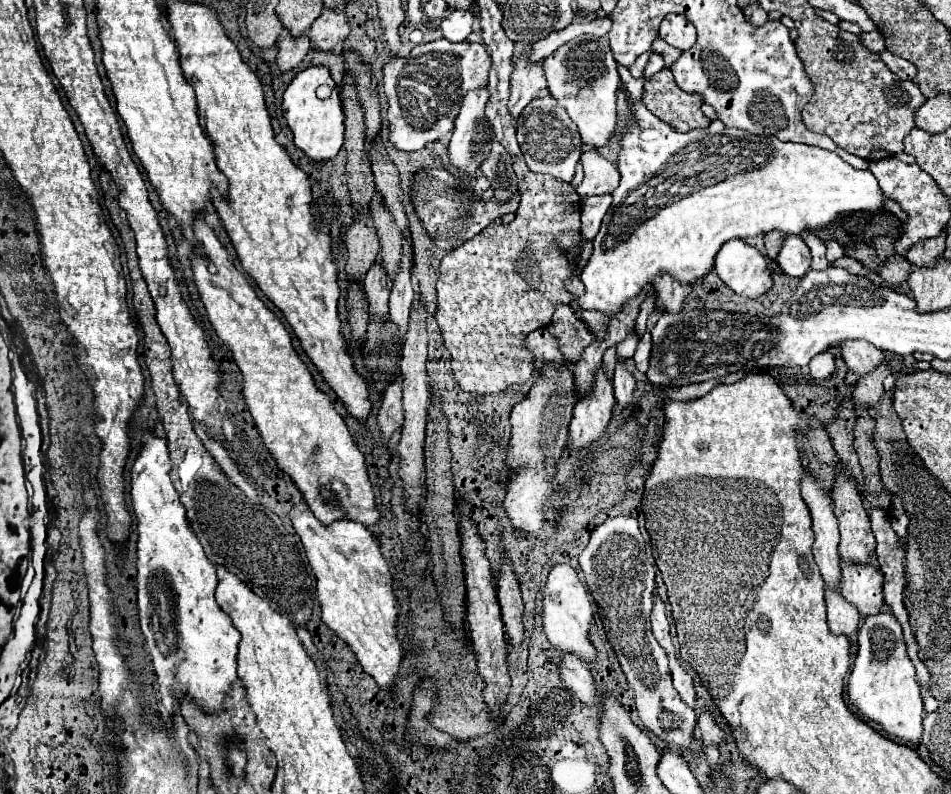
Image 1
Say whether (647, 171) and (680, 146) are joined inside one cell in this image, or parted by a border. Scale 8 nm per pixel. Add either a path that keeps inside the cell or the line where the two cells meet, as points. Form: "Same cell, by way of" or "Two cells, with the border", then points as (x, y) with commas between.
Same cell, by way of (652, 165)

